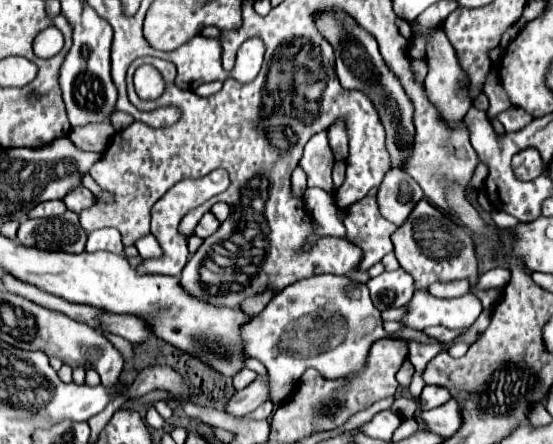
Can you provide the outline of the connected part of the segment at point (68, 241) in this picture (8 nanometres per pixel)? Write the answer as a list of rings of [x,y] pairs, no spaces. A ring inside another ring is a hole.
[[[66,211],[60,217],[28,219],[20,223],[18,241],[26,247],[82,253],[86,245],[86,231],[78,223],[78,215]]]

